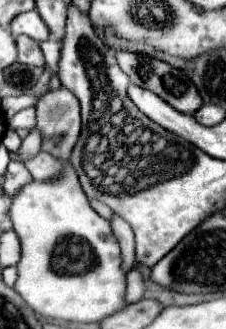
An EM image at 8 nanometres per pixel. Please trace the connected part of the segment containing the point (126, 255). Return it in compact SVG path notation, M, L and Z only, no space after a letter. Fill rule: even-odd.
M114 215L114 219L112 219L112 231L122 249L122 269L128 273L134 267L134 233L132 233L130 225L118 215Z

